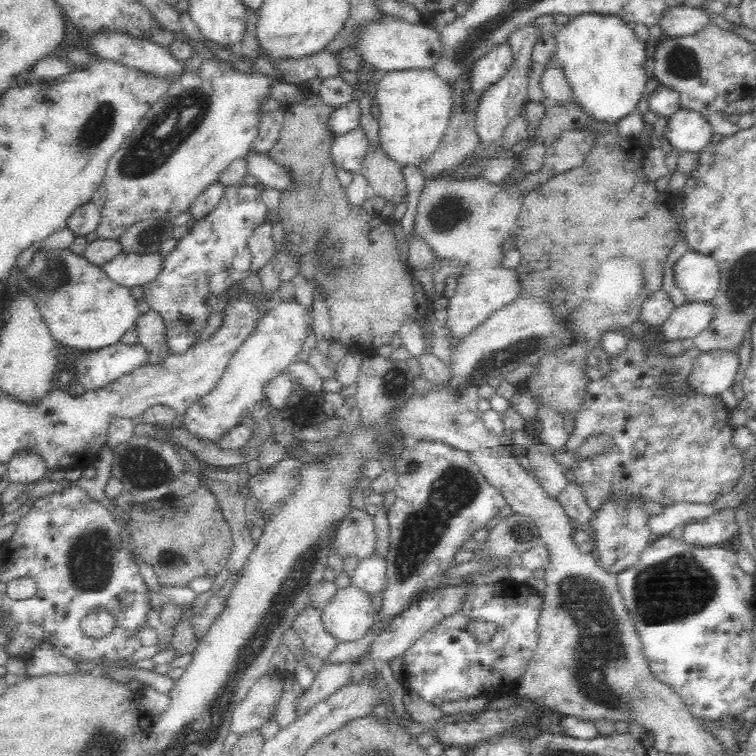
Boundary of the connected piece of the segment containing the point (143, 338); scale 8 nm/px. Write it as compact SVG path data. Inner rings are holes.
M155 310L139 313L136 319L136 343L146 351L149 364L156 364L168 356L169 349L166 340L163 318Z

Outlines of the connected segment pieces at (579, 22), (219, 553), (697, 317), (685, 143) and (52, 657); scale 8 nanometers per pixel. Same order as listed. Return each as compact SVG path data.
M589 13L571 17L566 25L555 29L554 35L557 40L554 57L561 63L570 83L573 101L587 117L595 124L617 123L638 109L650 76L644 70L646 45L636 38L633 25L616 16Z
M200 484L194 492L184 497L169 495L159 500L134 503L129 510L129 516L128 526L132 531L132 544L140 558L152 566L161 586L189 586L196 579L202 584L208 583L227 566L232 546L231 528L224 518L216 496L204 484Z
M687 301L676 307L670 316L660 324L660 338L662 342L672 340L692 340L702 329L708 326L713 313L709 302Z
M680 107L668 116L664 133L678 153L700 152L711 144L714 130L702 113Z
M46 646L40 647L25 661L26 672L29 676L38 676L52 673L71 673L78 670L76 663L72 662L59 652L54 652Z

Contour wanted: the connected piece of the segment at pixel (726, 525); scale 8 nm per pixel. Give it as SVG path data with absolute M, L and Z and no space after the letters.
M721 509L702 521L691 521L678 530L678 537L687 545L714 546L726 545L728 540L736 540L738 523L734 509Z

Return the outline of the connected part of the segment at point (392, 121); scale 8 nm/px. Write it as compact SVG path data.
M431 68L384 72L374 100L379 108L379 148L392 162L401 167L417 167L438 148L451 118L451 83L434 74Z

